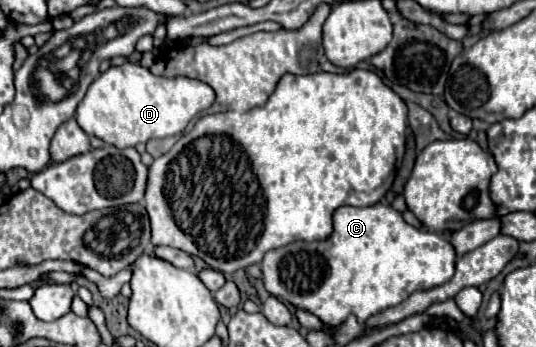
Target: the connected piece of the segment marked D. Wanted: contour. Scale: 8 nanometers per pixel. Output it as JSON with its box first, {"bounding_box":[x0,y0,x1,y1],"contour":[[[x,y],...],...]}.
{"bounding_box":[75,62,213,148],"contour":[[[125,62],[123,66],[111,66],[93,80],[85,98],[77,106],[75,120],[87,134],[101,138],[115,148],[129,148],[151,138],[181,134],[189,120],[211,106],[213,98],[213,88],[205,82],[181,76],[155,76],[141,64]]]}

